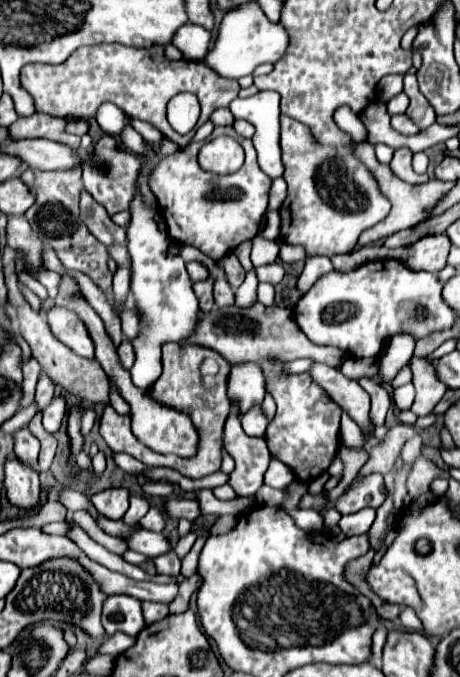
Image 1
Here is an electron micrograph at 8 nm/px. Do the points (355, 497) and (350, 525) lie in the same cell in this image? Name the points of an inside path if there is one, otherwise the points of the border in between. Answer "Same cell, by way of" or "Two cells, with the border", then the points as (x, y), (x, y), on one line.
Two cells, with the border (342, 515), (357, 513), (358, 511), (360, 511), (360, 509), (365, 509), (366, 507), (377, 508)

